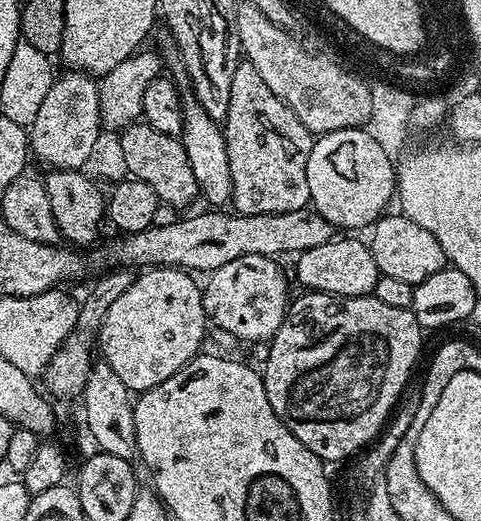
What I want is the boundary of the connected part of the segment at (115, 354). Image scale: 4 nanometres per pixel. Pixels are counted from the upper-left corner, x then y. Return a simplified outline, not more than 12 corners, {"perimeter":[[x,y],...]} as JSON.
{"perimeter":[[180,268],[134,275],[99,350],[130,392],[202,351],[202,285]]}

